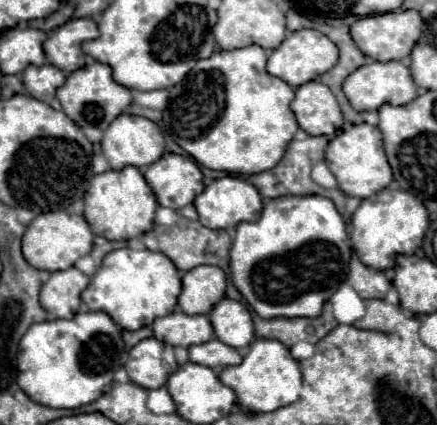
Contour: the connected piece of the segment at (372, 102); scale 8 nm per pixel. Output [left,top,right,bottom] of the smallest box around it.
[343,61,417,111]

